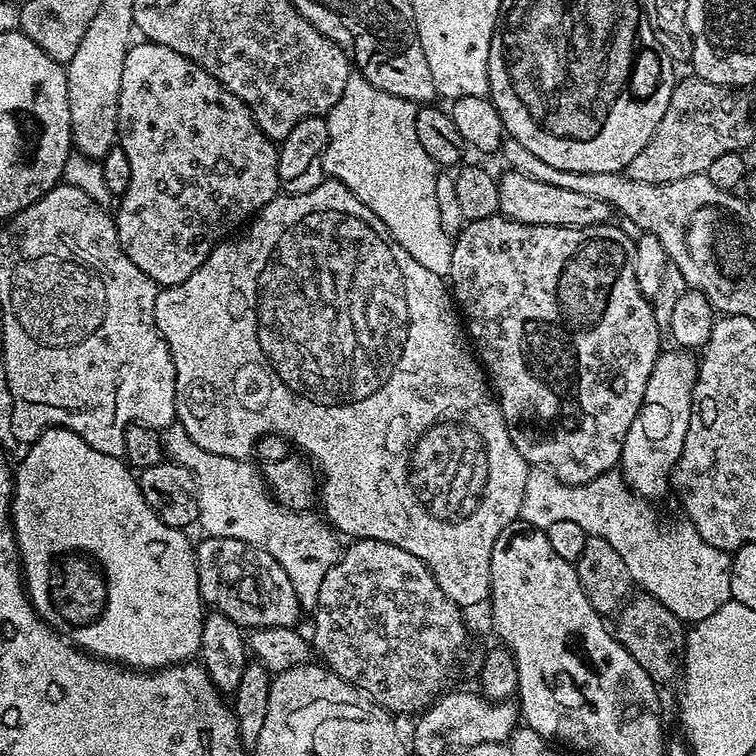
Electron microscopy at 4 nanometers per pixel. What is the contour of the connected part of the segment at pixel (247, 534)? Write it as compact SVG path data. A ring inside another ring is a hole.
M173 422L168 425L167 428L163 429L162 439L164 441L164 450L167 459L174 464L181 464L186 466L196 475L196 485L198 486L198 510L200 511L200 519L198 521L199 527L204 527L203 530L209 536L225 536L226 538L238 538L242 542L250 542L254 546L264 548L266 554L270 554L278 562L278 566L282 566L282 570L286 570L286 574L290 574L290 582L294 582L294 592L298 594L298 600L300 602L301 609L312 610L316 606L316 595L318 590L322 586L322 578L326 578L326 574L337 564L340 560L340 554L342 551L342 543L340 544L341 537L337 535L331 524L325 522L323 519L315 520L314 517L308 516L312 514L301 514L299 511L285 508L279 500L276 499L275 495L270 491L265 477L258 469L252 465L252 462L248 460L238 460L236 458L226 458L222 454L210 454L206 450L202 450L202 446L198 446L198 442L194 442L194 438L190 438L190 434L186 434L186 430L181 427L178 422Z

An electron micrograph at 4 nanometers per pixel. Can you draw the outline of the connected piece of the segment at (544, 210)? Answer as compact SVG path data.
M511 170L499 177L498 202L500 212L510 220L523 224L538 226L594 226L606 224L613 219L614 209L602 198L593 198L586 194L578 194L574 190L565 190L562 186L550 186L550 182L538 182L538 178L530 178L526 174L518 174Z

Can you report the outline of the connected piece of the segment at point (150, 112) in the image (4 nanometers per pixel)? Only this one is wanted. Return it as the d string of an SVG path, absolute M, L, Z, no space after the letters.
M136 42L129 47L122 66L122 86L118 98L118 126L116 130L118 146L122 150L126 150L126 158L130 158L130 186L126 186L123 196L119 197L114 208L118 242L122 246L126 258L130 258L130 262L134 262L134 266L138 266L138 270L142 270L142 274L146 274L157 286L169 288L175 284L186 282L186 278L190 278L190 274L194 274L194 270L198 270L198 266L202 266L202 262L206 262L206 258L216 248L216 245L231 233L228 232L231 228L237 227L236 229L239 229L245 221L255 216L257 212L261 212L271 200L276 199L281 191L278 178L280 154L277 145L256 125L256 119L252 116L250 109L237 96L230 94L230 90L223 88L201 64L195 64L189 56L183 56L170 50L170 46L151 42Z

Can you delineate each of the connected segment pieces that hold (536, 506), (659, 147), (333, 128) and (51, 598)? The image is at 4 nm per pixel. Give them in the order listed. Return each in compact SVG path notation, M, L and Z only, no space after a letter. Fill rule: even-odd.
M536 470L529 475L522 498L519 519L548 529L550 522L574 522L589 536L606 538L626 562L633 585L653 596L683 622L710 618L714 610L732 599L729 553L710 546L691 530L684 540L664 532L660 516L643 496L636 495L619 471L604 472L585 484L564 484L547 470Z
M688 74L685 80L684 77L677 79L662 122L658 122L650 142L646 142L628 163L628 179L651 184L678 182L678 178L707 173L710 162L724 152L746 149L744 147L752 140L752 100L746 93L738 88L706 82L695 74Z
M349 75L346 90L342 90L342 98L338 98L326 117L328 145L322 163L325 173L331 179L342 182L363 204L370 206L378 218L382 218L398 246L402 246L402 250L406 250L414 262L426 266L426 270L434 274L447 277L452 265L453 237L448 236L446 230L442 230L442 222L438 222L438 165L418 143L418 134L414 130L416 110L417 105L413 101L386 94L386 90L378 90L378 86L366 82L364 76Z
M48 426L45 432L33 442L24 456L24 461L14 468L14 483L12 485L12 529L16 531L16 551L20 554L20 567L24 578L24 586L28 593L28 602L38 613L41 620L52 631L63 636L74 648L87 652L102 660L113 661L125 668L133 670L155 670L157 668L170 668L174 664L191 661L200 651L202 626L206 615L206 605L200 599L198 590L198 570L196 569L196 553L193 541L188 541L181 529L166 526L162 518L142 498L142 490L137 473L121 457L102 454L102 450L94 450L78 434L69 428ZM72 552L76 556L89 556L100 563L104 571L104 592L92 588L88 580L68 580L68 567L72 564Z

